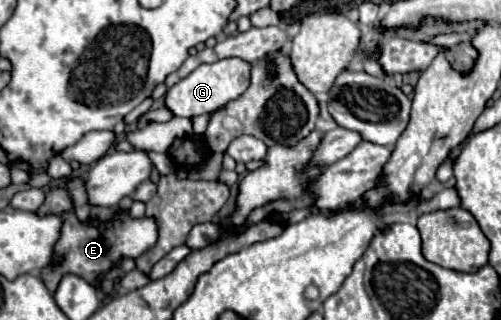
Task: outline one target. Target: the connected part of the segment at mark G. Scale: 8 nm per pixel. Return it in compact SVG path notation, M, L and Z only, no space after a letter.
M238 57L220 59L210 65L200 65L188 77L184 77L166 91L166 109L170 109L176 117L198 117L214 113L228 101L240 97L248 87L248 81L250 81L250 63L240 61Z

